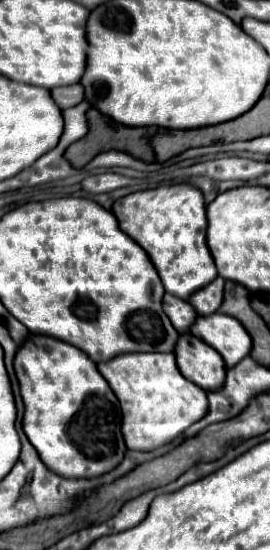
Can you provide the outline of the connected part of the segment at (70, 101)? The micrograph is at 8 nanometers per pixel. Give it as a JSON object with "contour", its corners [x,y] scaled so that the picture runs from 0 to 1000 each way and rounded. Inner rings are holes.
{"contour":[[[244,155],[244,158],[207,158],[207,162],[185,162],[185,173],[200,180],[200,187],[222,195],[222,198],[252,198],[252,195],[274,195],[289,191],[296,184],[311,184],[311,162],[304,155]]]}

